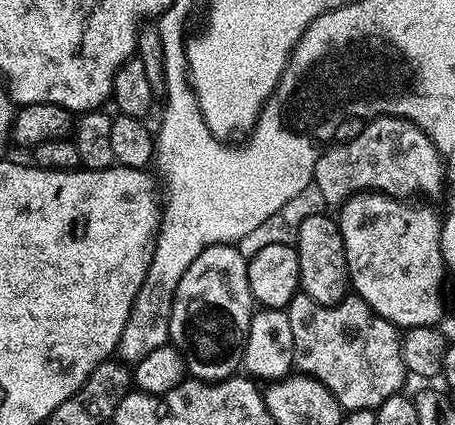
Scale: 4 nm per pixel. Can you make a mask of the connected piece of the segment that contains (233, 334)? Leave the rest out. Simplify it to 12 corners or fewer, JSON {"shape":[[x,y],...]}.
{"shape":[[234,244],[184,270],[169,343],[187,373],[243,367],[256,311]]}

